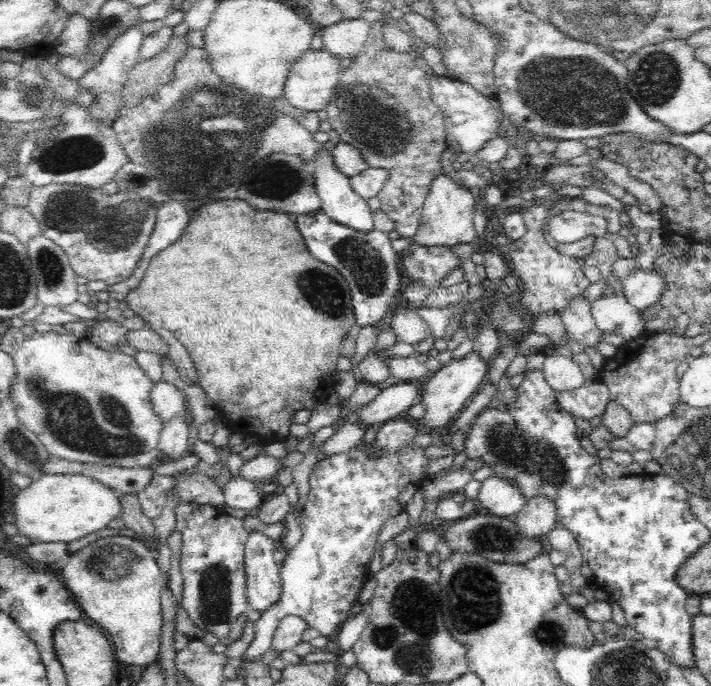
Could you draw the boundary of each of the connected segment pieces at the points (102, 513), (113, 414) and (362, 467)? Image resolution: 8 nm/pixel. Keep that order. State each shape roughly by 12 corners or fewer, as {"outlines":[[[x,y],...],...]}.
{"outlines":[[[81,474],[19,490],[12,513],[33,543],[72,542],[122,512],[120,494]],[[56,328],[12,354],[18,420],[49,455],[162,462],[134,356]],[[422,430],[319,460],[280,567],[279,599],[241,661],[285,616],[336,635],[386,520],[426,482]]]}

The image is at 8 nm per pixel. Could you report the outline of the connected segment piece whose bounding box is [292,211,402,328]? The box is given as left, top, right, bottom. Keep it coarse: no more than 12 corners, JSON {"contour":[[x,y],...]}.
{"contour":[[322,211],[292,218],[310,255],[348,282],[358,328],[402,292],[393,237]]}

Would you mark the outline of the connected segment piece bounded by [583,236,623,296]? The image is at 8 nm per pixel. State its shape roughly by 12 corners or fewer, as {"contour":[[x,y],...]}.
{"contour":[[596,237],[584,262],[600,271],[601,280],[622,296],[623,280],[613,276],[622,260],[614,239]]}

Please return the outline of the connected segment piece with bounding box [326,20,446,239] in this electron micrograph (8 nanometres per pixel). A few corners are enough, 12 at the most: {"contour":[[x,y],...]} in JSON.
{"contour":[[371,23],[326,108],[394,232],[420,228],[445,121],[415,56]]}

